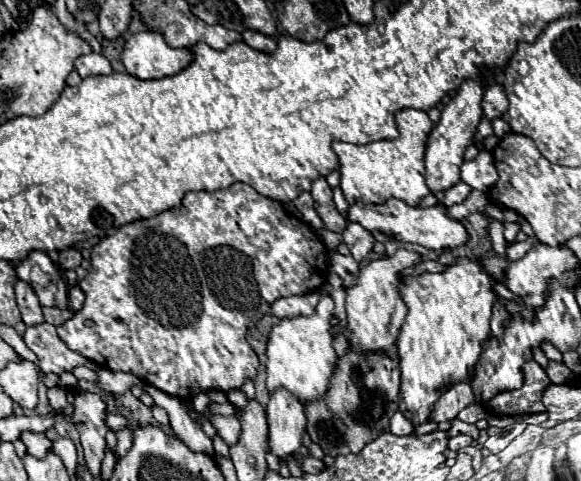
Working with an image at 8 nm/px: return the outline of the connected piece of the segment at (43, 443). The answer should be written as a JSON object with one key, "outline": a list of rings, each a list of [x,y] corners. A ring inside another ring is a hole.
{"outline":[[[23,432],[21,440],[27,446],[27,452],[35,458],[45,458],[45,454],[51,450],[51,440],[45,434],[33,434],[33,432]]]}

